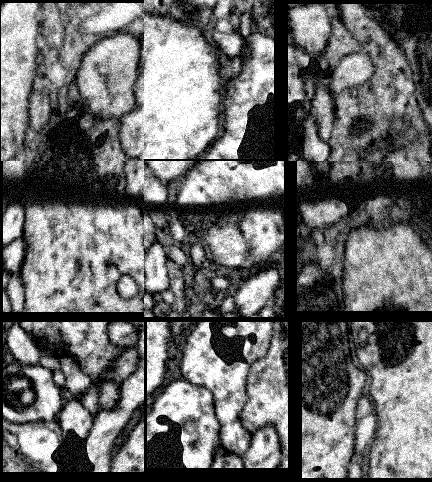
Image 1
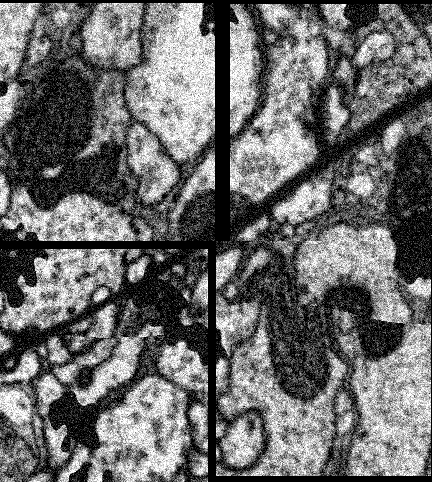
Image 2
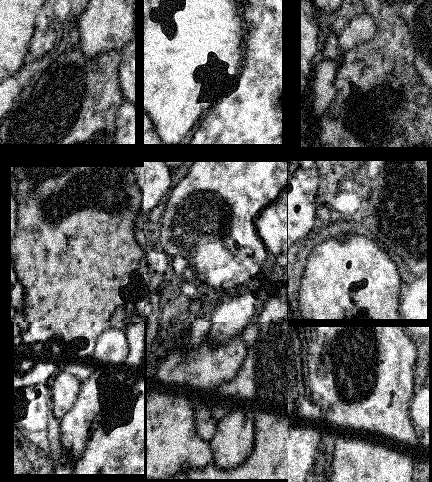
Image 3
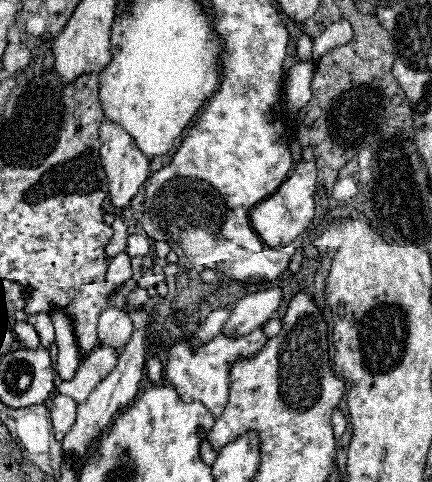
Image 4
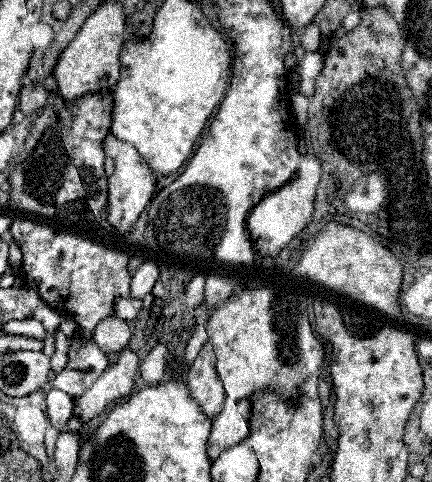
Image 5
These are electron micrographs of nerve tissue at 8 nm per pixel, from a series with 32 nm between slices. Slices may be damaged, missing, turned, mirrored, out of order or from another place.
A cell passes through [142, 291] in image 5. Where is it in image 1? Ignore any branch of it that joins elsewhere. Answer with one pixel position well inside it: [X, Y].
[156, 264]

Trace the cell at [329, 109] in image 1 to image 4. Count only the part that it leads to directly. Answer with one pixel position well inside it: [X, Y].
[305, 44]

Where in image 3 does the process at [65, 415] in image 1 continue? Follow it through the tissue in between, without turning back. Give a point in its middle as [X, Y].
[65, 391]

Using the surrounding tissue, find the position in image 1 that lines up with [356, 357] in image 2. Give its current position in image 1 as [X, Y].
[374, 369]

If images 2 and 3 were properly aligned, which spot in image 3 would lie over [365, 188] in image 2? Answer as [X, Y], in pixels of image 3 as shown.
[349, 206]

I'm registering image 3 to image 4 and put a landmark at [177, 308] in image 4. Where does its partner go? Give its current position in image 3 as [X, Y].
[162, 326]

